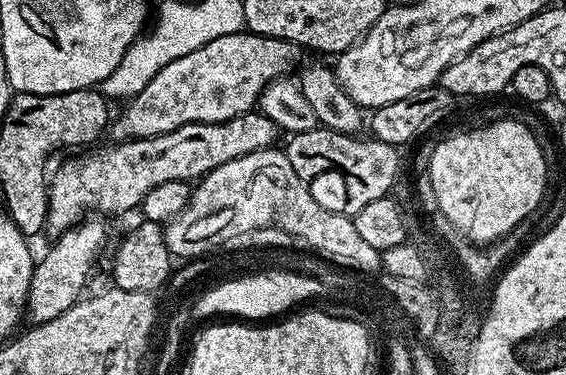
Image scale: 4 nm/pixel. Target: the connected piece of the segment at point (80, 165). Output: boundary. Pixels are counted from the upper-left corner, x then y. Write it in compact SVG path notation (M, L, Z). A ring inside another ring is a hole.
M254 109L254 110L251 110L251 111L245 111L239 117L231 117L225 123L192 123L191 125L183 125L179 129L171 129L171 133L163 133L162 135L156 135L155 137L151 137L150 139L127 139L127 140L124 140L124 141L114 142L112 145L109 145L109 146L113 146L113 147L105 147L105 148L102 149L102 151L90 150L88 153L85 153L85 154L90 153L90 155L85 155L85 156L82 157L82 159L73 159L73 160L70 161L70 163L63 164L62 167L59 168L58 171L54 173L54 175L53 175L53 172L52 172L51 178L48 180L48 183L47 183L47 186L48 186L48 189L49 189L49 212L47 213L47 217L45 218L45 231L48 232L48 234L51 233L50 236L56 237L56 236L63 234L64 231L69 231L73 227L76 227L77 224L80 223L82 219L86 218L86 216L88 216L90 213L97 213L97 210L110 211L110 213L113 214L113 215L121 215L121 214L124 213L124 211L131 210L132 207L133 207L133 210L140 208L141 202L143 201L143 197L147 197L147 193L151 193L151 189L155 189L155 185L163 185L163 181L197 181L197 180L200 180L201 176L207 174L207 172L209 172L211 169L215 169L219 165L223 165L224 163L226 163L227 161L231 161L235 157L243 157L247 153L255 153L256 151L270 150L270 148L272 148L274 146L274 144L276 144L276 143L273 143L273 142L276 141L277 135L279 136L279 129L275 125L275 121L271 121L265 115L261 114L260 110Z

